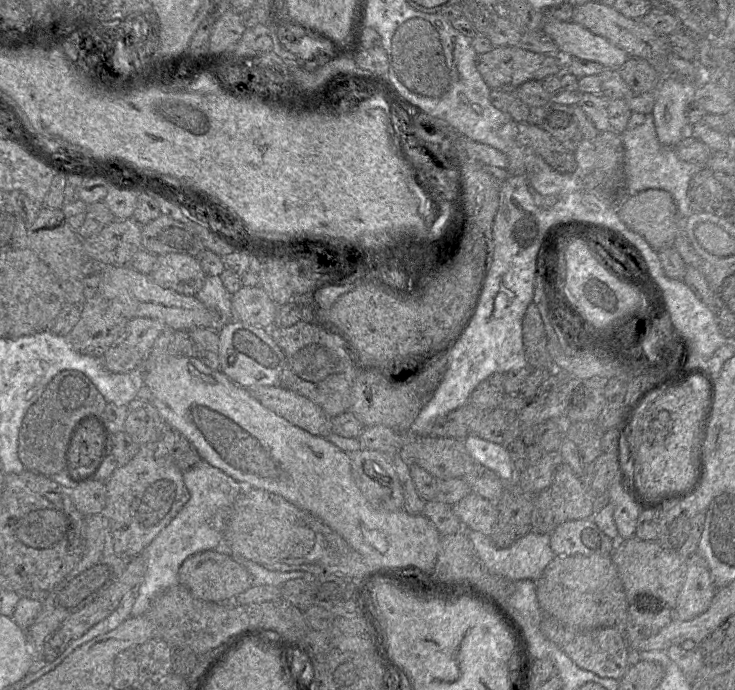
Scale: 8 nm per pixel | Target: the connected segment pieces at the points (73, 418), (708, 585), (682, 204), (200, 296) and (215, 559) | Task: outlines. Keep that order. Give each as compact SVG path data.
M63 370L46 385L42 396L30 407L18 438L18 457L25 469L50 478L60 478L68 439L80 420L101 416L107 402L81 372Z
M698 553L686 558L684 583L673 609L673 619L689 621L710 606L717 591L707 562Z
M652 113L645 116L643 124L634 129L626 129L621 138L624 146L625 197L648 189L665 190L672 195L680 220L685 220L691 213L688 198L690 181L702 167L679 159L675 147L666 147L659 142Z
M206 276L202 288L195 297L207 308L217 312L224 323L233 320L232 295L225 289L219 276Z
M207 550L188 557L178 571L179 583L196 598L215 603L233 603L234 598L252 586L248 570L230 555L216 550Z

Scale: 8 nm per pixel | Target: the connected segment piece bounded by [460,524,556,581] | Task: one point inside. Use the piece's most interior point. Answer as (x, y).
(525, 559)

